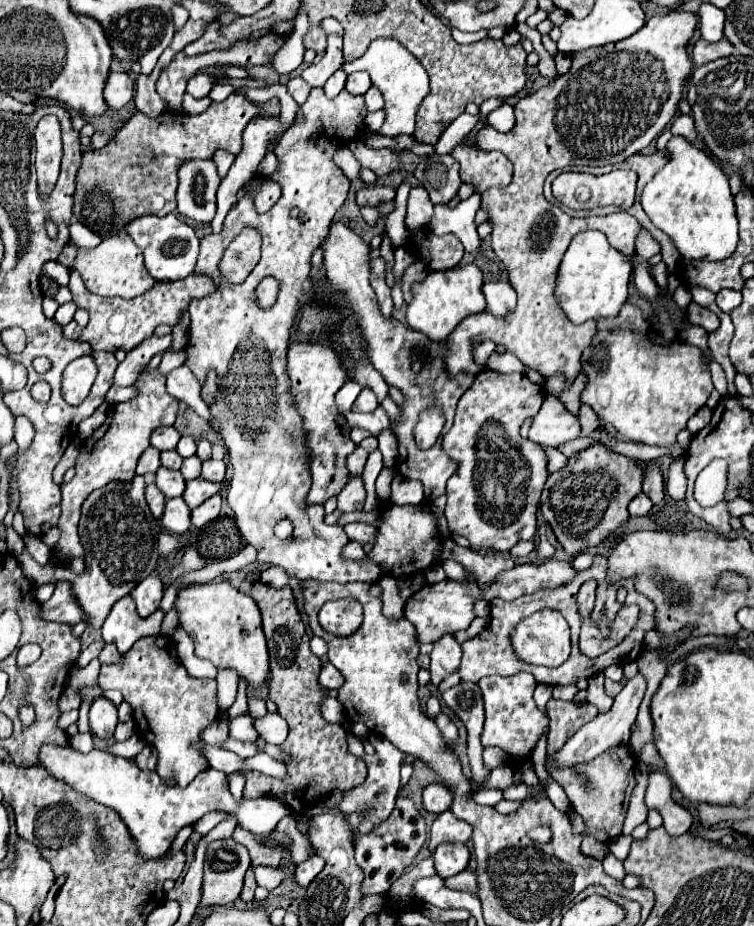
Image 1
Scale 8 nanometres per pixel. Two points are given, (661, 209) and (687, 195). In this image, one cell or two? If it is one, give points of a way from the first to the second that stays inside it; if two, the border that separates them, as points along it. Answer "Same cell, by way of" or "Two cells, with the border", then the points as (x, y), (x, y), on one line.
Same cell, by way of (673, 200)

